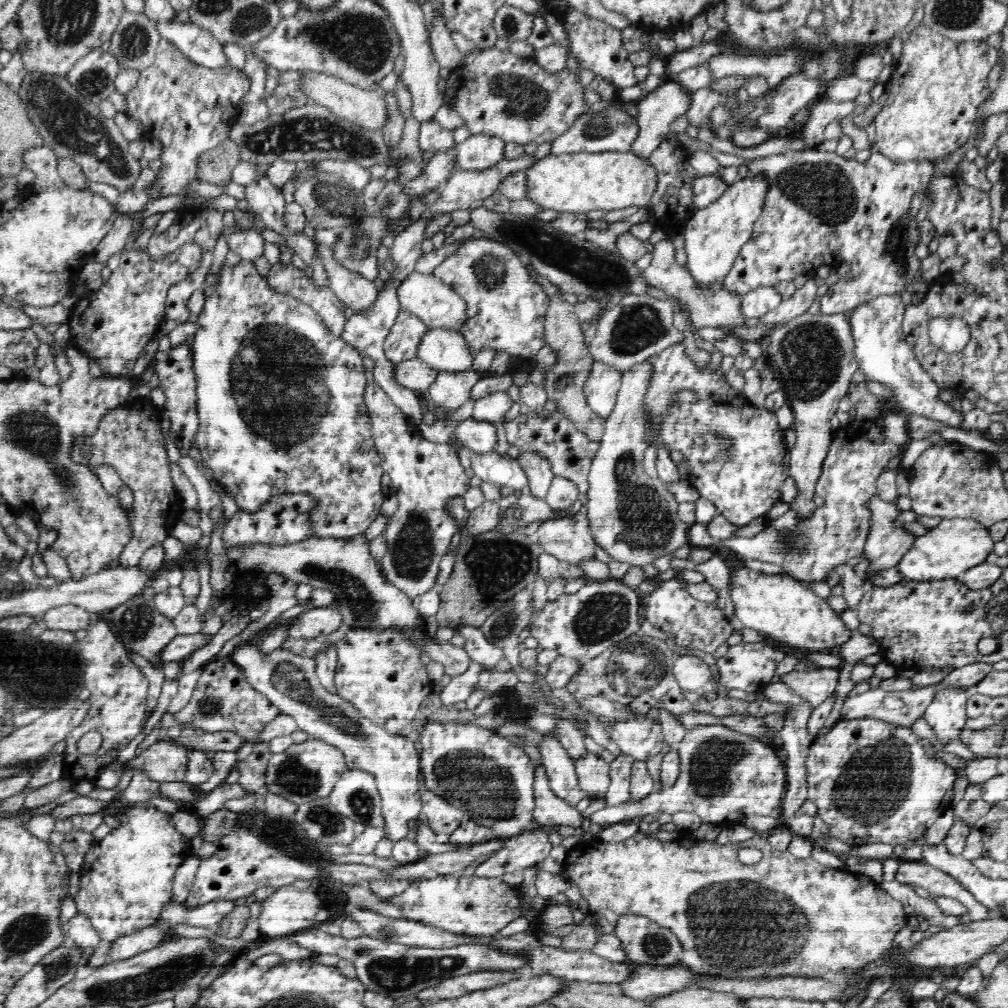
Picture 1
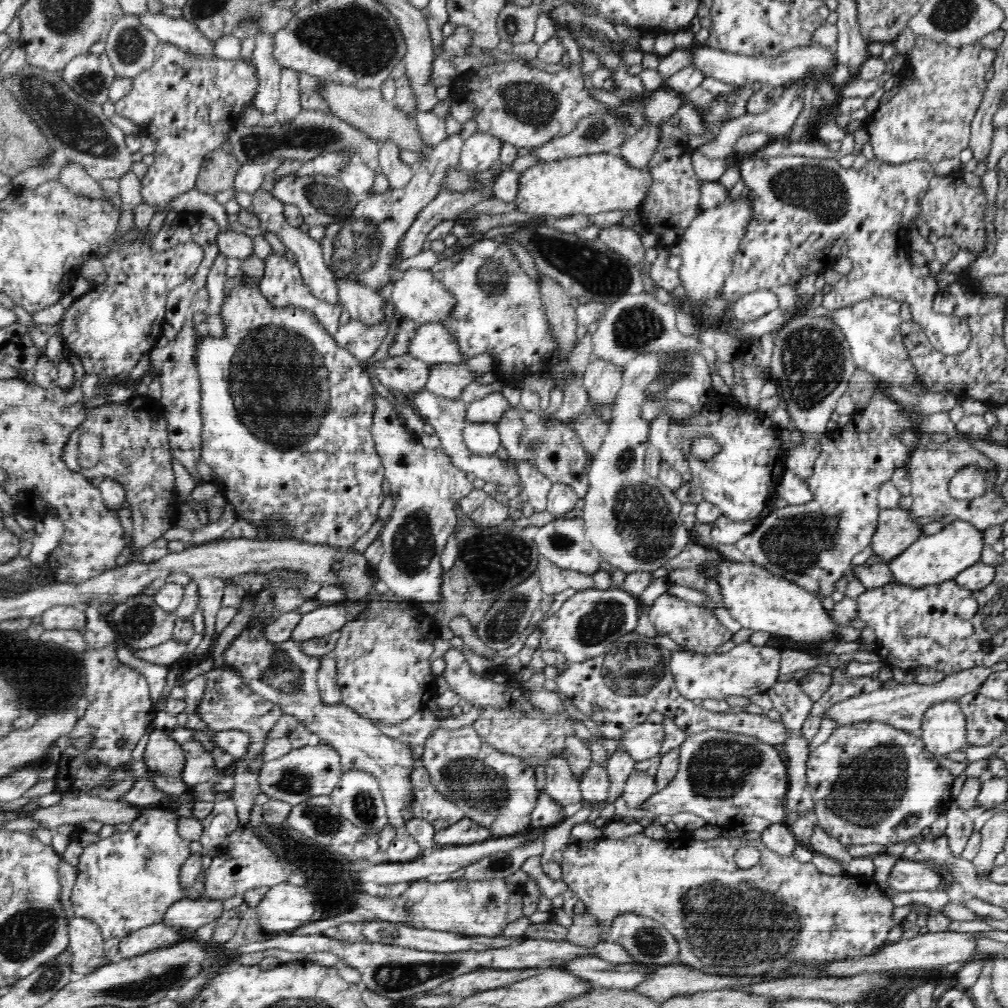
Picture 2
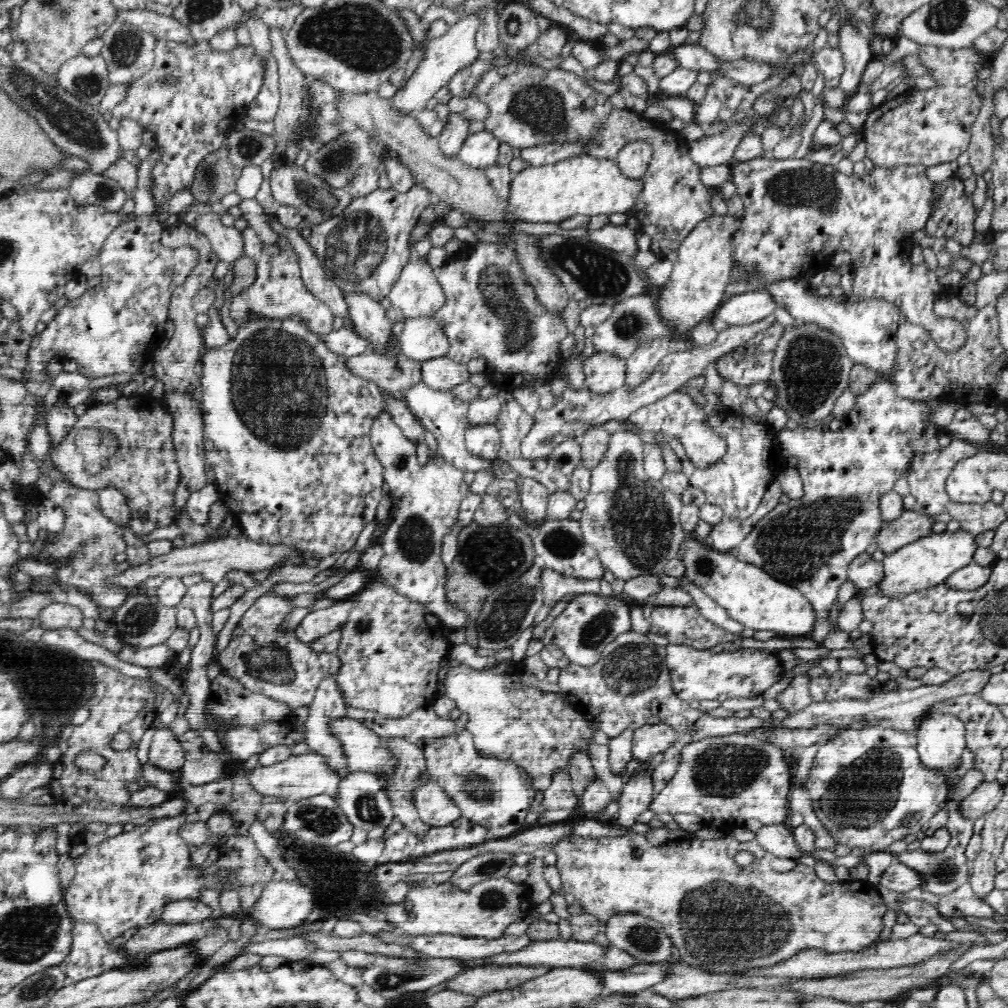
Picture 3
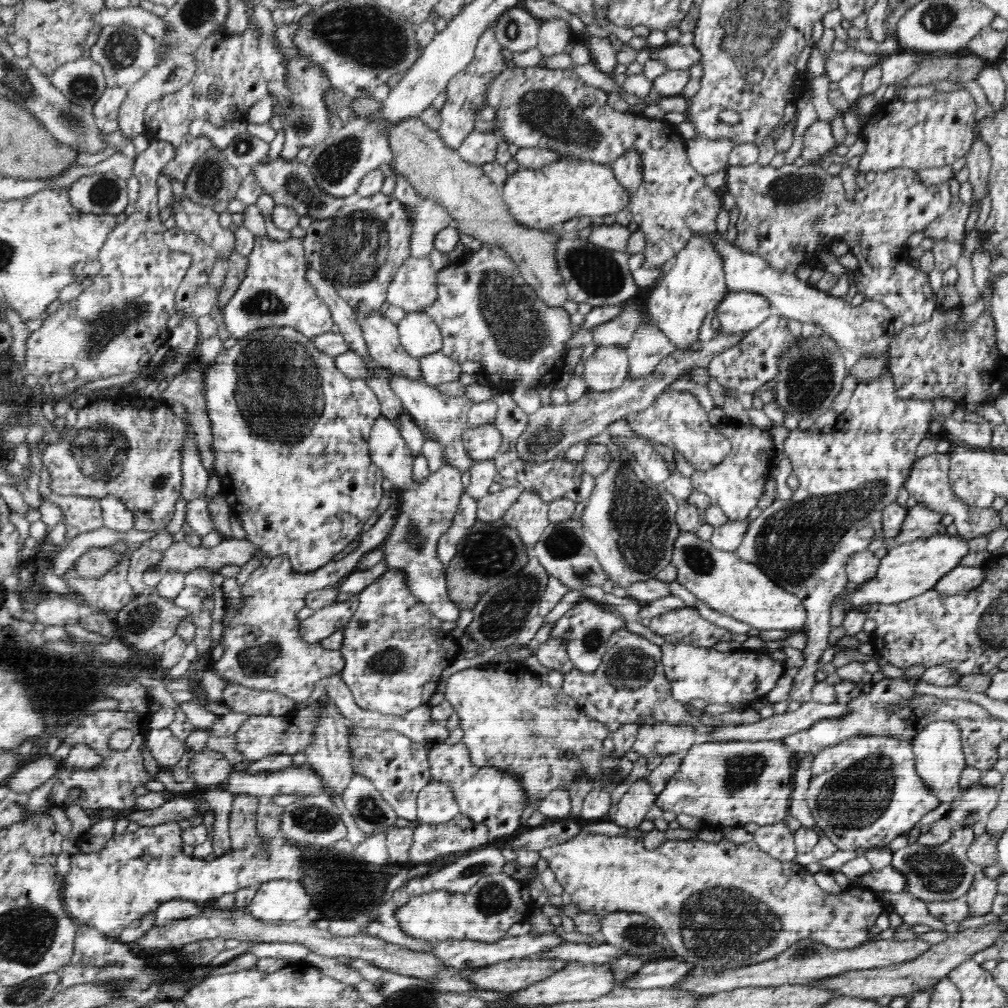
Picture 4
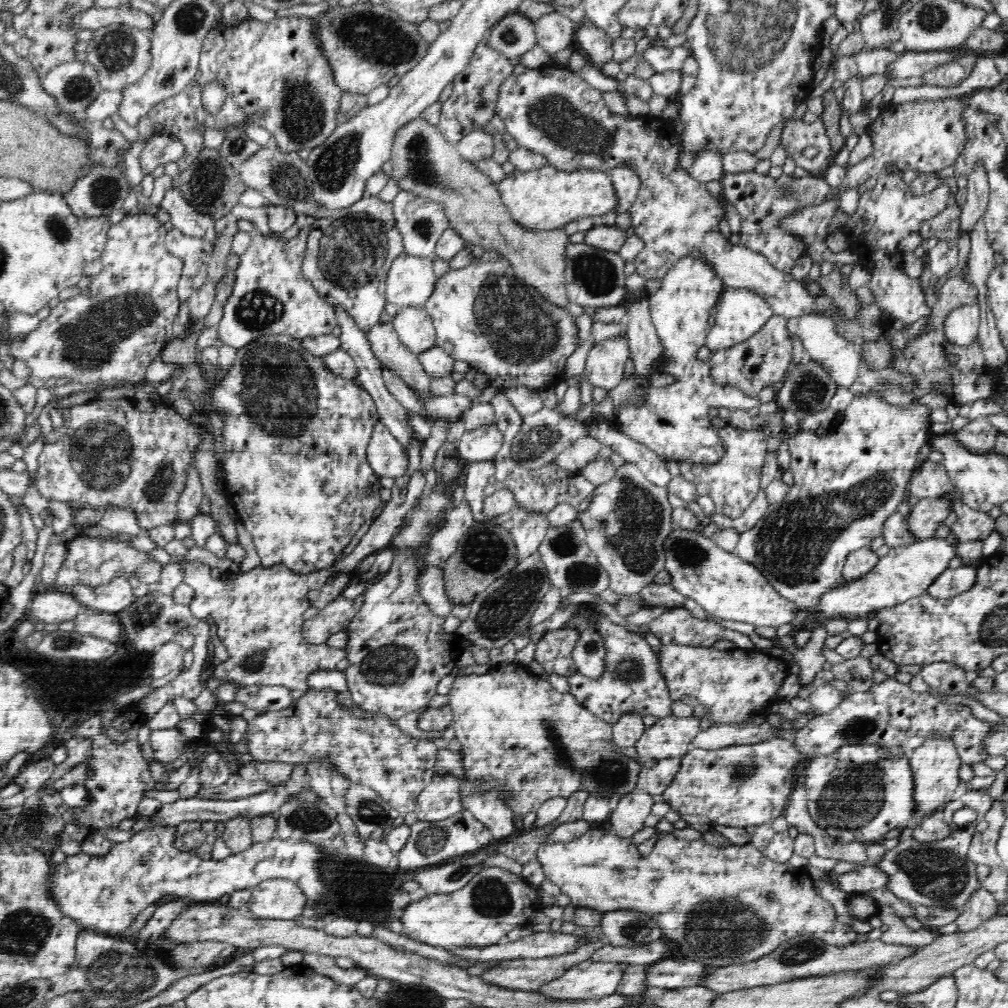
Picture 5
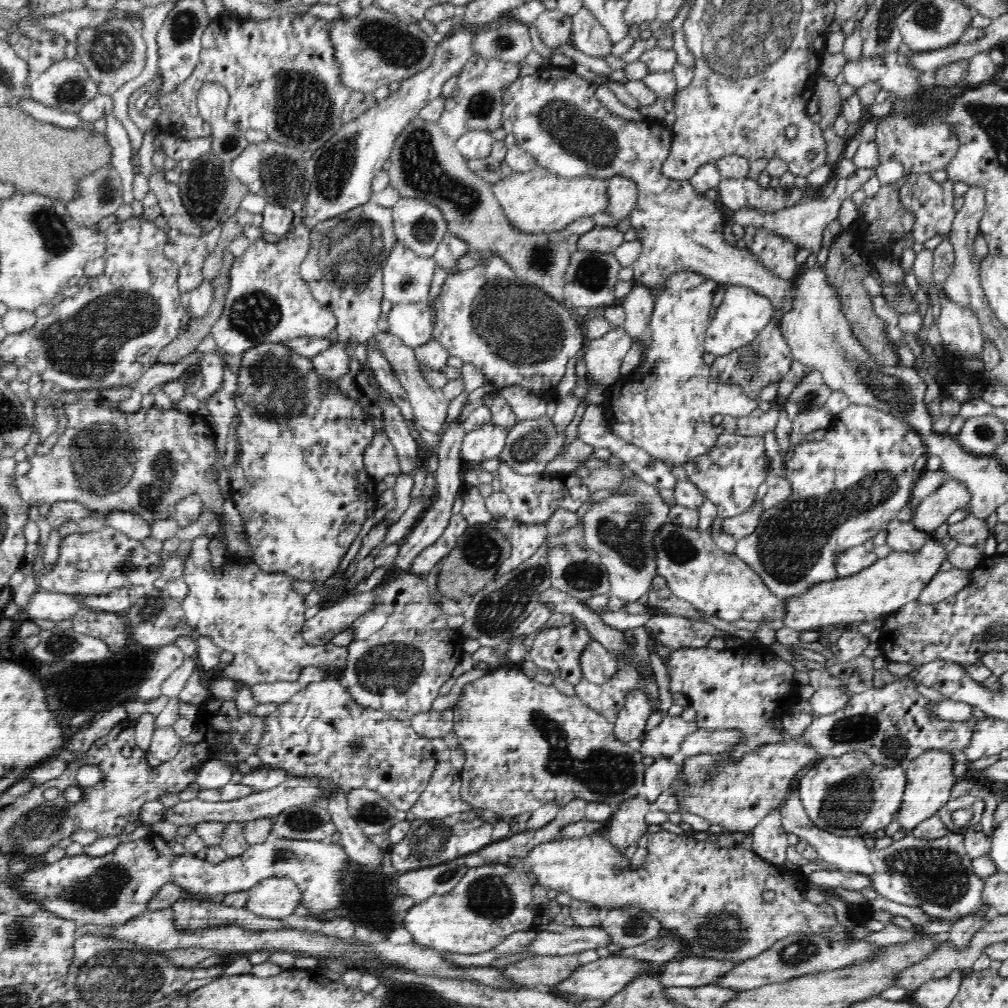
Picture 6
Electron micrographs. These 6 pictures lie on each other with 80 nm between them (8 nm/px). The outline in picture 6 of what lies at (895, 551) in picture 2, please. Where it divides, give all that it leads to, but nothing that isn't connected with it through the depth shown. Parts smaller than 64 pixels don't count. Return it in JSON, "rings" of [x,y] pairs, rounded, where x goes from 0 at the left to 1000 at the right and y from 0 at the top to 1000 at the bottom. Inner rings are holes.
{"rings":[[[939,470],[935,484],[927,486],[906,505],[906,515],[903,518],[910,526],[925,533],[928,526],[938,519],[943,510],[958,504],[962,496],[962,486],[954,478],[945,476]]]}

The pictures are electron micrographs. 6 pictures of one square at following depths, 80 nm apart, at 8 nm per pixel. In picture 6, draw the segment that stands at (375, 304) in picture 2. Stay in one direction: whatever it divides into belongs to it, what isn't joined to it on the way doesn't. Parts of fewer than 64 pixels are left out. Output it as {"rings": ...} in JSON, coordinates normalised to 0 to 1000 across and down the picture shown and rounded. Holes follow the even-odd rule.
{"rings":[[[374,327],[370,333],[373,336],[373,340],[375,340],[375,348],[379,349],[381,355],[389,362],[389,365],[393,368],[396,380],[399,381],[399,385],[404,391],[404,397],[407,399],[412,413],[412,421],[416,426],[425,427],[425,429],[430,431],[437,431],[440,427],[440,419],[442,419],[442,413],[444,413],[445,399],[439,395],[436,388],[430,388],[425,383],[420,369],[416,365],[417,359],[413,355],[411,346],[403,343],[394,333],[391,333],[386,328],[385,330],[379,330],[379,328]]]}

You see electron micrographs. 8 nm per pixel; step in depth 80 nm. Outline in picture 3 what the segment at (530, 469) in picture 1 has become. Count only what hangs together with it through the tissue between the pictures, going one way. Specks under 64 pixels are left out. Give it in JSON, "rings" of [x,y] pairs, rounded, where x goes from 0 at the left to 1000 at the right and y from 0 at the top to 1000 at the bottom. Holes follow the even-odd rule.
{"rings":[[[528,475],[518,476],[517,488],[518,505],[513,511],[525,521],[530,521],[533,530],[535,524],[539,522],[540,513],[543,512],[546,489],[542,487],[542,483]]]}

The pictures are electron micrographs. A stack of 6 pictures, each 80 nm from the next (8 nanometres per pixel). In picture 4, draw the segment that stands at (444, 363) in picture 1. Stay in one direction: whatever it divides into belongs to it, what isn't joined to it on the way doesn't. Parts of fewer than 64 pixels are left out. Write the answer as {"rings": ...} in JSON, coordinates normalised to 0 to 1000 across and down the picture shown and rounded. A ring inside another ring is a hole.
{"rings":[[[423,309],[406,310],[394,320],[399,344],[407,353],[418,356],[439,344],[435,322]]]}

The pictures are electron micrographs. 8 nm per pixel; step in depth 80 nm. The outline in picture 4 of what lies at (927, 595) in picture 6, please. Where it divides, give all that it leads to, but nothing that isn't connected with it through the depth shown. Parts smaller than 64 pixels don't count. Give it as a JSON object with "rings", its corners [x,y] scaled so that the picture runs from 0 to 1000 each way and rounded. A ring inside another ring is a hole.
{"rings":[[[950,561],[939,567],[926,583],[933,589],[946,591],[947,589],[966,585],[977,574],[975,563]]]}

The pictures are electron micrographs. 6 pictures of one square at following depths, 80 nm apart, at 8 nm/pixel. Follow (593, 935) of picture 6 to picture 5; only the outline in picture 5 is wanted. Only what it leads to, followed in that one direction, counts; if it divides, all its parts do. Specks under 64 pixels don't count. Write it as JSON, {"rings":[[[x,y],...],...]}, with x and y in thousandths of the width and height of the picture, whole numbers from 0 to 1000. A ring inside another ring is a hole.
{"rings":[[[559,922],[553,925],[533,925],[513,935],[502,932],[496,937],[478,941],[468,939],[451,939],[448,943],[455,950],[470,954],[504,953],[520,950],[542,950],[570,944],[583,937],[584,933],[577,929],[567,929]]]}

